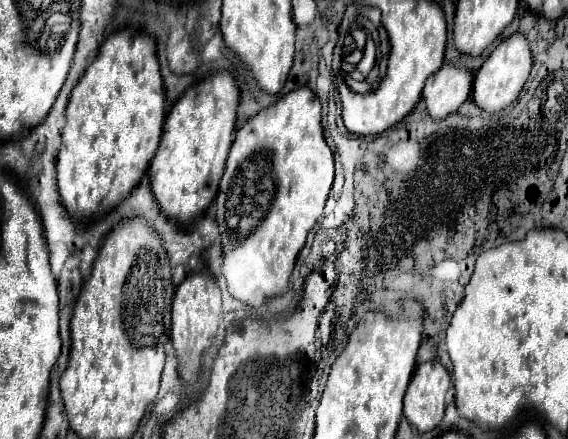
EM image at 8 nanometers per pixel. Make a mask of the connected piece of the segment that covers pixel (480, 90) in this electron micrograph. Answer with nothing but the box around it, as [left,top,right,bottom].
[472,34,532,114]

